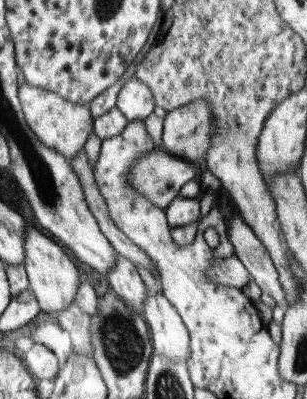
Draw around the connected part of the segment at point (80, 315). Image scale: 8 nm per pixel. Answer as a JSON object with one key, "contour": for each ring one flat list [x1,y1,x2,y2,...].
{"contour":[[70,305,66,310,60,310,56,316,59,325,69,332,74,352,93,356,92,339,90,339,91,315,80,307,76,310]]}

